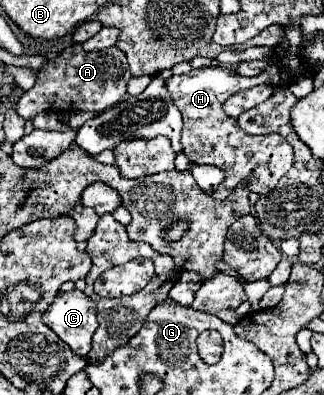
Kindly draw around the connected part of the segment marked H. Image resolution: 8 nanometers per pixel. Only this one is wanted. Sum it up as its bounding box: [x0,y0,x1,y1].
[165,52,297,200]

